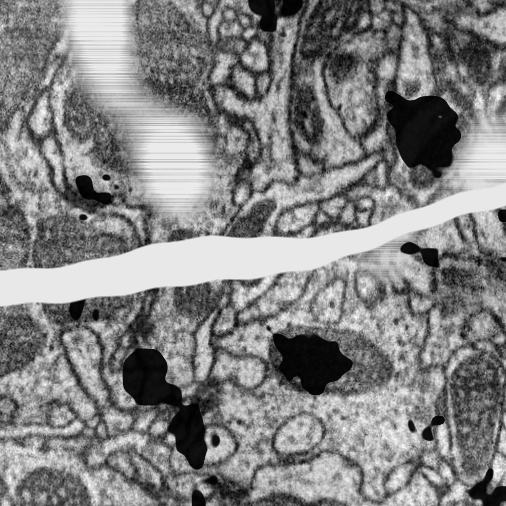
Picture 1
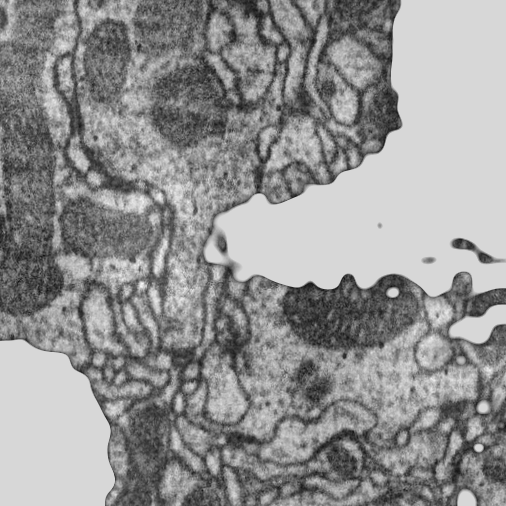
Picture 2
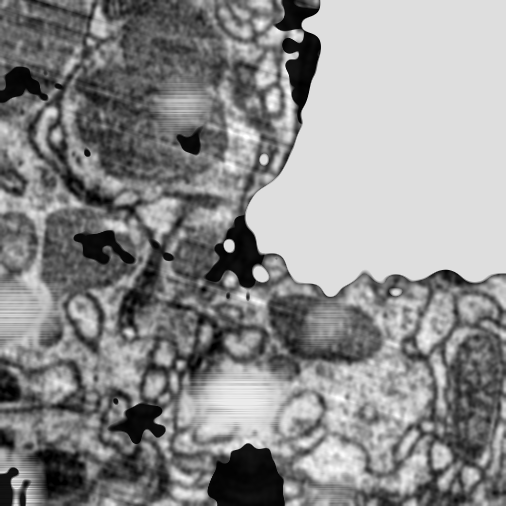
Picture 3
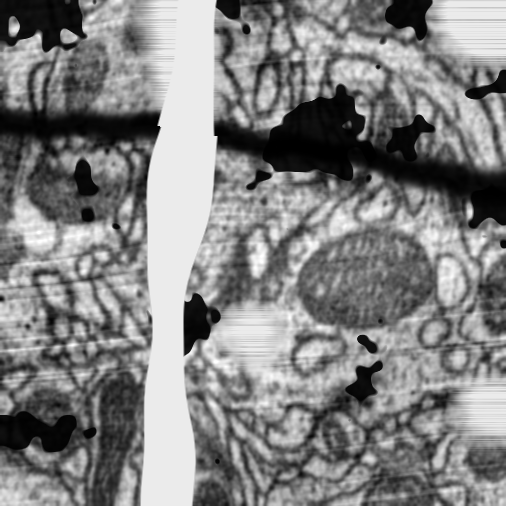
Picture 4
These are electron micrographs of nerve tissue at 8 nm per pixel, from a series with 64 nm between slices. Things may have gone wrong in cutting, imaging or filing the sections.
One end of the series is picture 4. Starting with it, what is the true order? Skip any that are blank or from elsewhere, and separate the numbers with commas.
4, 2, 1, 3

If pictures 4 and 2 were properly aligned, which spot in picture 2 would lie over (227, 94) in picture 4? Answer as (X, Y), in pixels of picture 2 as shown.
(212, 78)

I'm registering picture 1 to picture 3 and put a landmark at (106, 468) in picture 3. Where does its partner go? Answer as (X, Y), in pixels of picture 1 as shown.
(103, 489)

